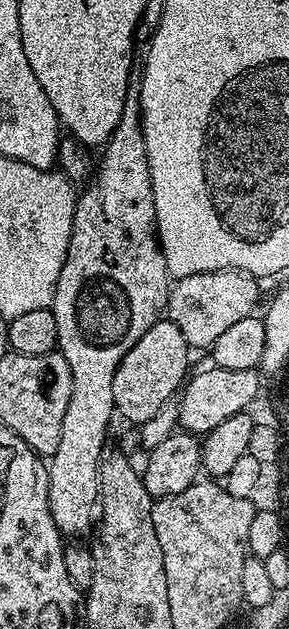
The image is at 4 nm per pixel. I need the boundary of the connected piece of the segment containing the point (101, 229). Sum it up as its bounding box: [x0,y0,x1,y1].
[47,56,169,538]

